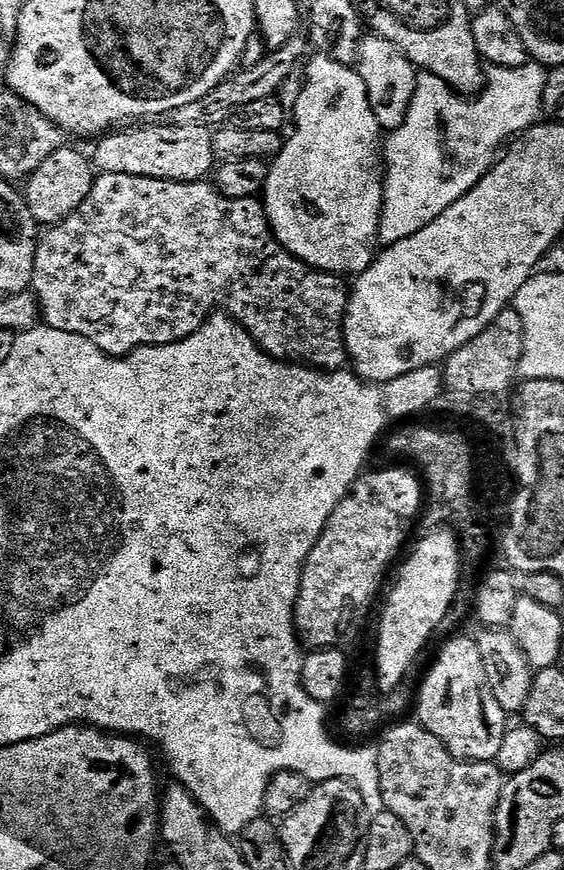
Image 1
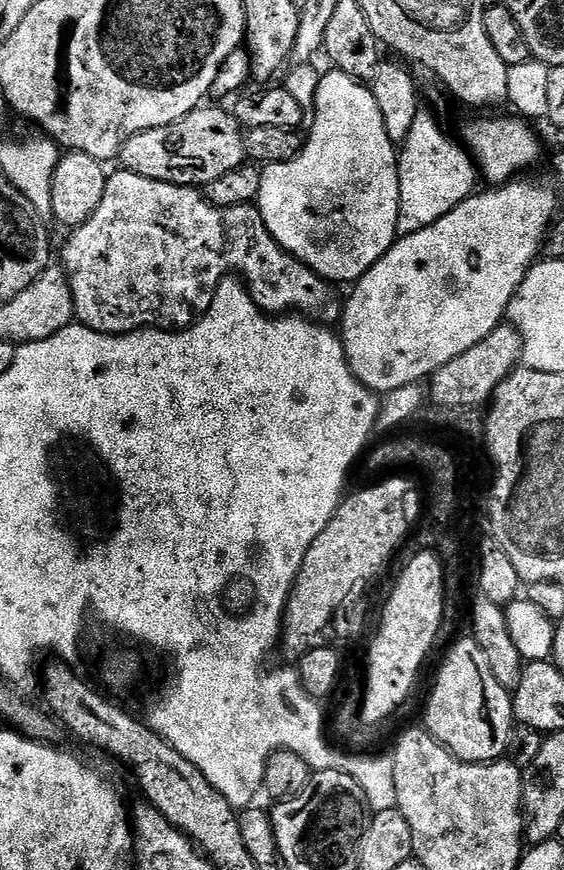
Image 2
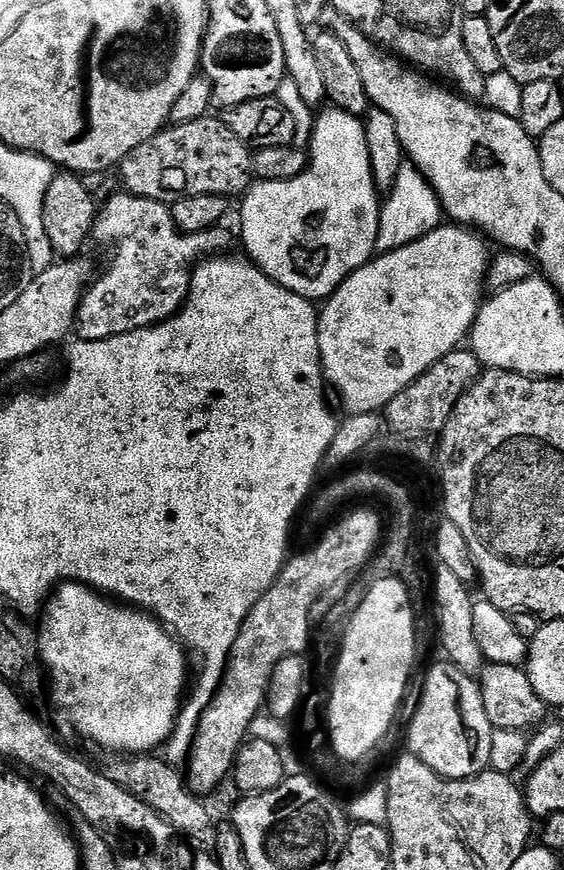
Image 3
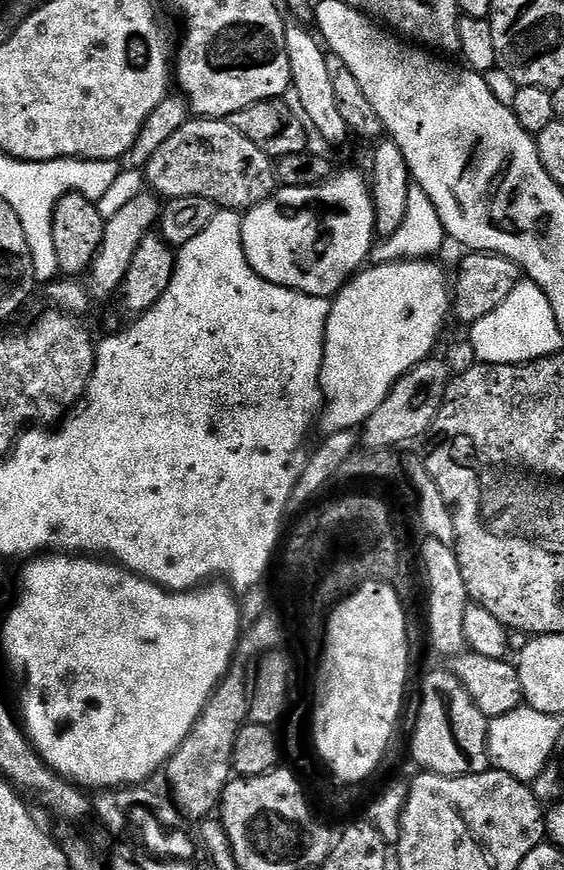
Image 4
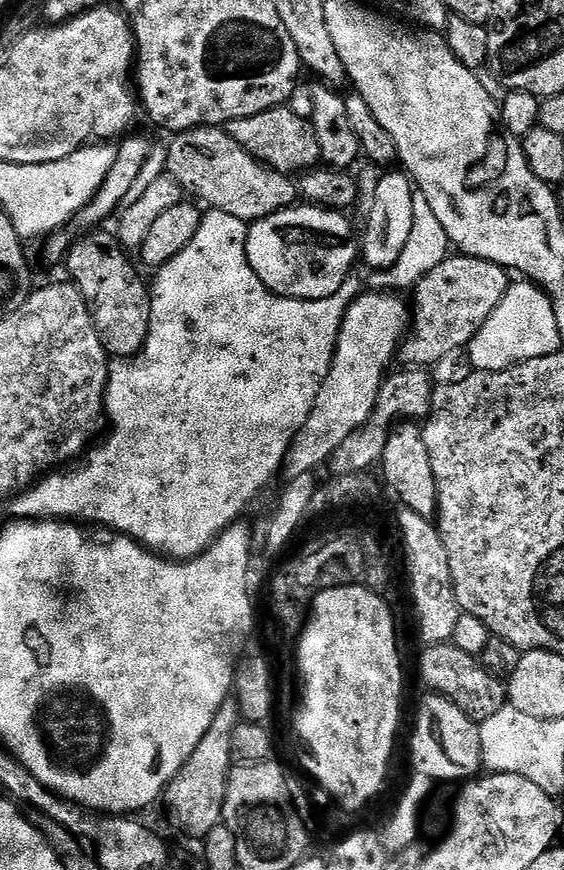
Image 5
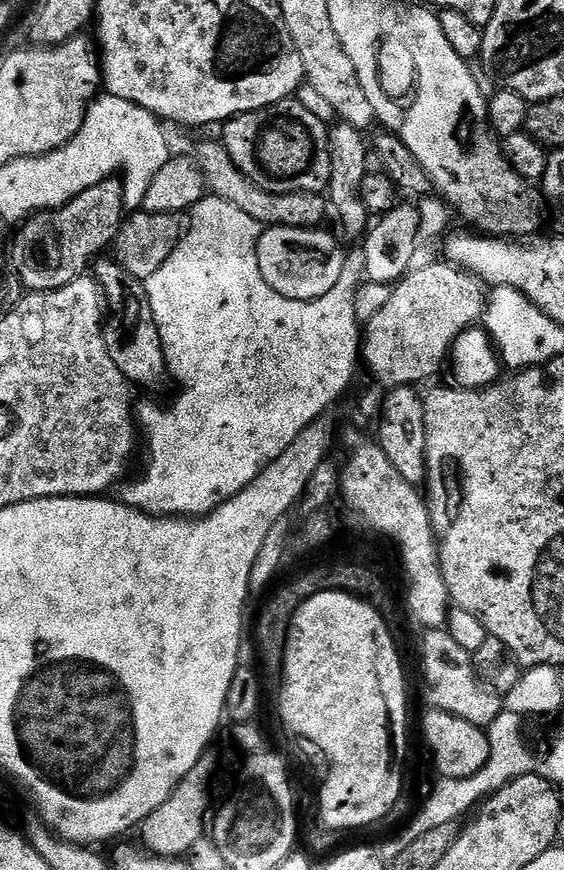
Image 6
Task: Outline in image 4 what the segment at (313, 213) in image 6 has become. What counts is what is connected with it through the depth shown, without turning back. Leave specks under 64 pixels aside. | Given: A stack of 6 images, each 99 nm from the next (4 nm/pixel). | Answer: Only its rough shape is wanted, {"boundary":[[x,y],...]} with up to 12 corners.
{"boundary":[[192,118],[146,169],[168,200],[247,210],[276,165],[227,119]]}

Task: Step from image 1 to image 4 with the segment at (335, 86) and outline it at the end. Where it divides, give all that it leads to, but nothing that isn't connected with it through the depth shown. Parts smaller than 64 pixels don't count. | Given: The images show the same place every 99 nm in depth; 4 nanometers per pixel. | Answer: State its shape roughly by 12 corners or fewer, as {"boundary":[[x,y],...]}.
{"boundary":[[365,173],[281,187],[242,216],[272,284],[335,297],[377,236]]}

